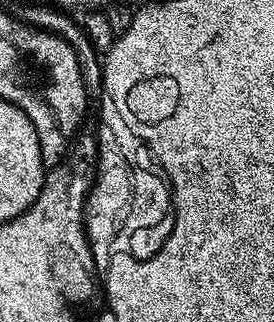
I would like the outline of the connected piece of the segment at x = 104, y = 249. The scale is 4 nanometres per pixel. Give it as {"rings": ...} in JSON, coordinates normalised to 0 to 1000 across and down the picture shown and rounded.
{"rings":[[[372,385],[361,401],[350,401],[350,422],[358,432],[354,519],[343,562],[314,602],[303,699],[314,711],[314,745],[328,761],[328,786],[339,792],[347,845],[380,854],[416,773],[409,761],[423,736],[445,724],[474,658],[485,534],[478,512],[467,512],[464,494],[431,457],[431,432],[409,391]]]}

